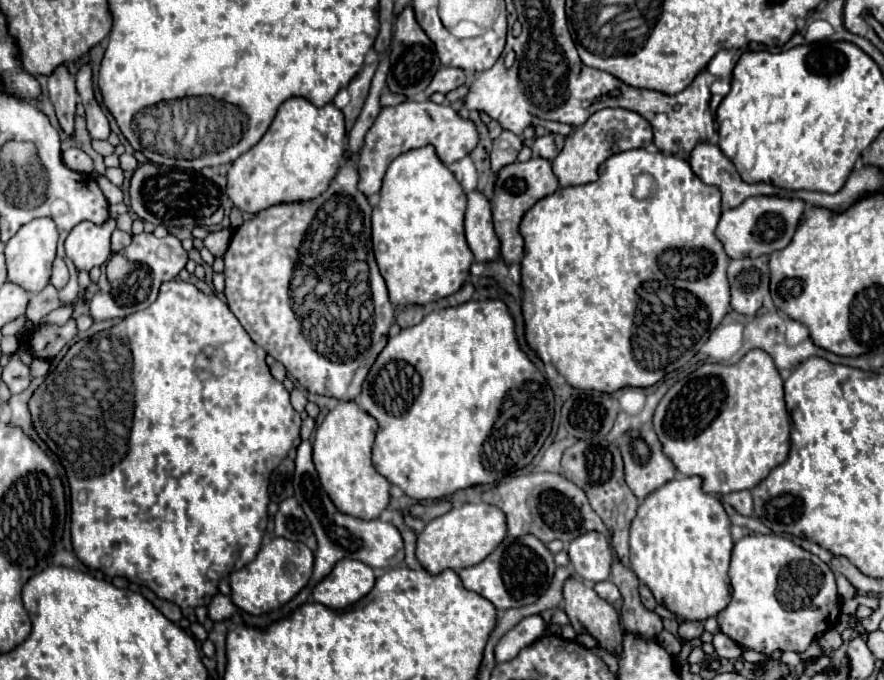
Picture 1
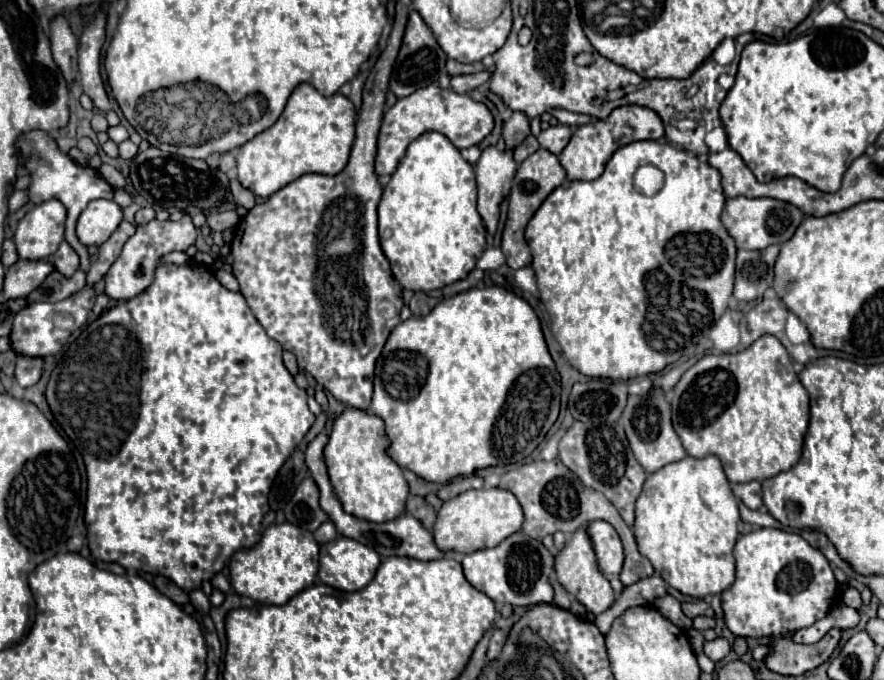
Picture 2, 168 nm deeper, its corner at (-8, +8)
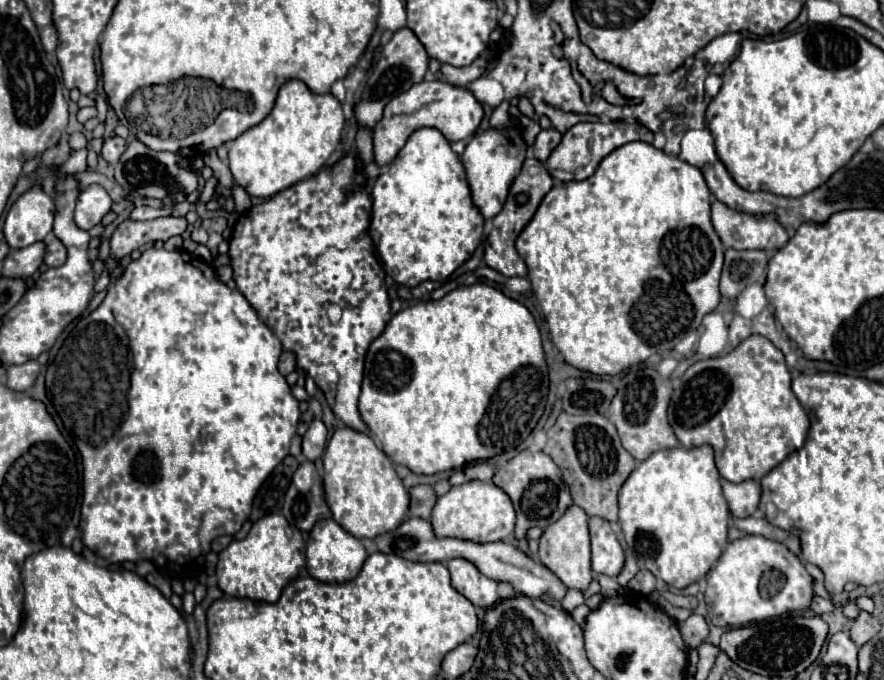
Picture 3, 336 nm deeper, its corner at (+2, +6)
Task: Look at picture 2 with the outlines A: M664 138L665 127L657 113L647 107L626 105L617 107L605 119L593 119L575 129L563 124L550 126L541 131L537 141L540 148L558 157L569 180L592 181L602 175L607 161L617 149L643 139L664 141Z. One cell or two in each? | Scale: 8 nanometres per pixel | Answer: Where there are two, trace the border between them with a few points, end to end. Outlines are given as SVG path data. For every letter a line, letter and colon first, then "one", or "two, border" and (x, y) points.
A: two, border (574, 129), (571, 137), (557, 156)

